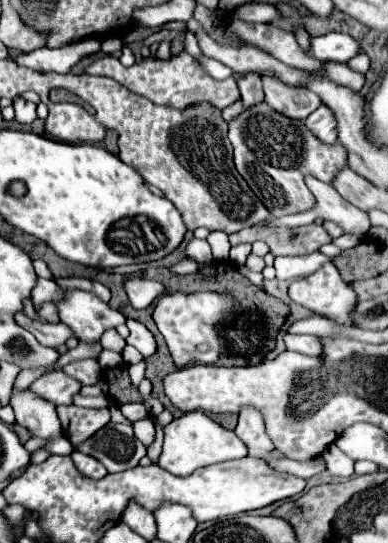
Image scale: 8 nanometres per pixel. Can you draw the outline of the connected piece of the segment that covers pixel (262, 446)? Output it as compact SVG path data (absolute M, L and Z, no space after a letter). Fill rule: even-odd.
M253 407L241 409L235 433L245 443L247 451L249 451L247 453L249 457L259 457L259 459L267 461L269 467L275 467L275 471L295 473L295 475L299 475L303 479L309 479L309 477L325 471L323 465L313 465L313 469L311 469L311 465L307 465L307 467L303 467L303 465L283 465L279 459L271 457L273 443L271 443L271 439L265 433L265 425L263 425L263 419L261 419L259 411L255 411Z

